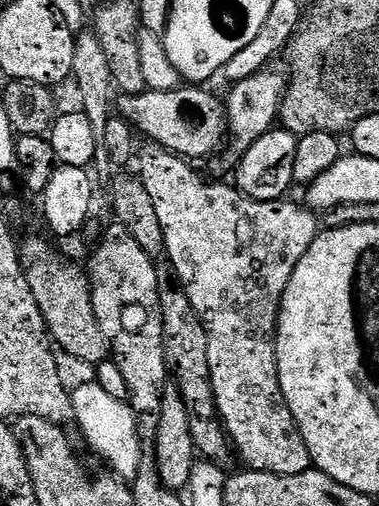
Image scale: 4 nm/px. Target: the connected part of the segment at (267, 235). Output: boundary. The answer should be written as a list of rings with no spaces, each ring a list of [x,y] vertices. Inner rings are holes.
[[[146,146],[146,149],[141,149],[140,156],[143,156],[142,160],[142,173],[140,173],[140,179],[145,184],[148,194],[152,194],[152,206],[156,206],[156,214],[160,218],[160,226],[164,230],[164,242],[166,243],[166,251],[164,253],[165,259],[174,267],[174,272],[180,278],[180,282],[184,286],[184,290],[188,294],[188,302],[192,302],[192,306],[196,310],[196,314],[200,318],[200,322],[204,326],[204,330],[208,334],[208,366],[210,367],[210,377],[212,378],[212,386],[214,387],[214,401],[218,404],[218,415],[222,418],[223,424],[226,425],[226,434],[230,437],[237,455],[247,463],[245,464],[251,471],[256,472],[271,472],[272,474],[280,474],[281,476],[287,476],[288,474],[304,474],[311,471],[312,461],[308,454],[308,446],[304,442],[304,438],[300,434],[300,430],[296,426],[296,422],[292,418],[292,410],[288,410],[286,405],[286,399],[284,394],[280,390],[280,378],[278,377],[278,355],[276,354],[276,346],[278,345],[278,311],[282,309],[282,299],[284,298],[284,290],[288,286],[288,282],[292,278],[292,274],[296,270],[296,266],[300,262],[300,258],[304,258],[304,254],[308,254],[308,246],[312,246],[312,242],[318,236],[320,231],[320,220],[317,215],[305,203],[299,202],[299,204],[293,204],[290,198],[283,198],[280,200],[253,200],[251,196],[245,196],[242,191],[237,188],[233,183],[230,184],[213,184],[210,180],[205,180],[200,173],[197,172],[193,163],[187,162],[181,156],[175,156],[173,152],[169,152],[167,148],[160,148],[157,146]]]

